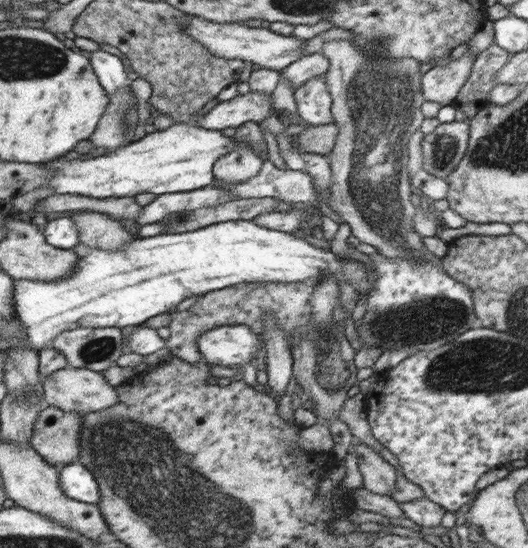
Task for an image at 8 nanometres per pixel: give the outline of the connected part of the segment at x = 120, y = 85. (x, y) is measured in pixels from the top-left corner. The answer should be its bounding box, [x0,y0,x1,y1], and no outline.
[90,49,133,101]

